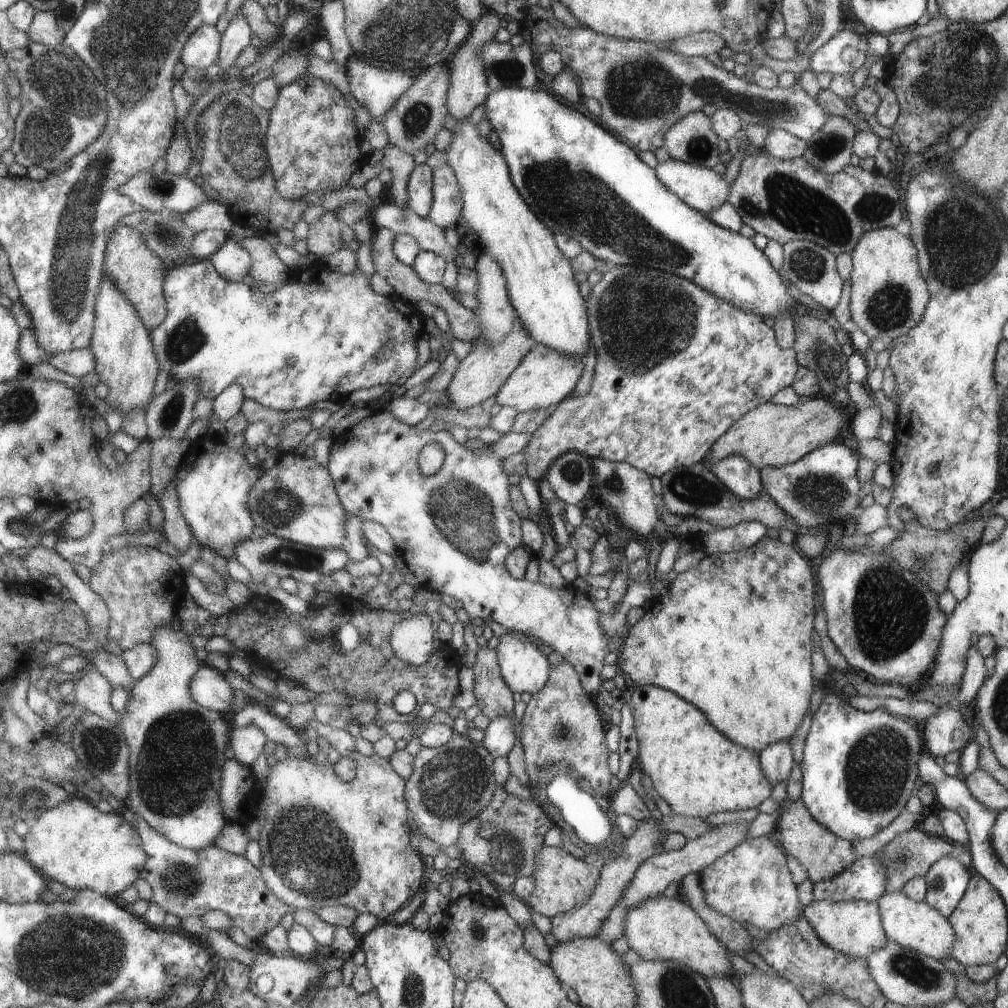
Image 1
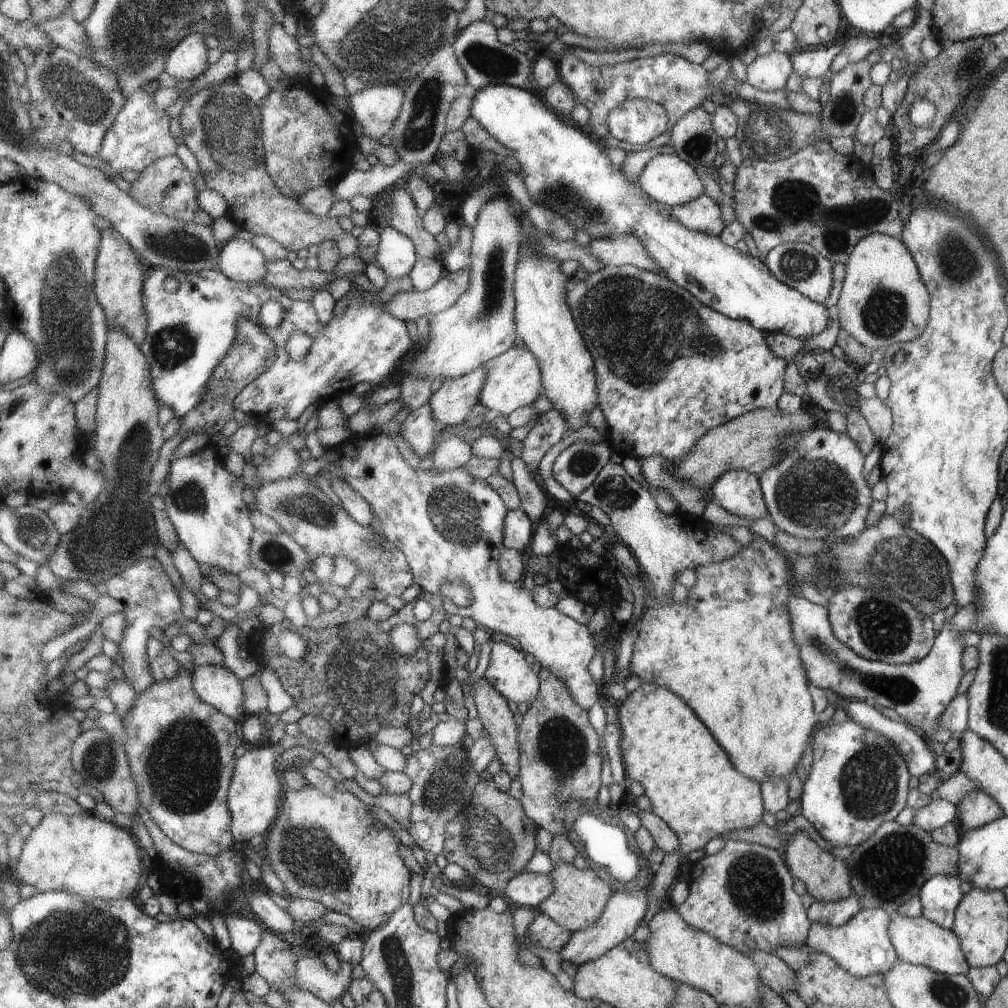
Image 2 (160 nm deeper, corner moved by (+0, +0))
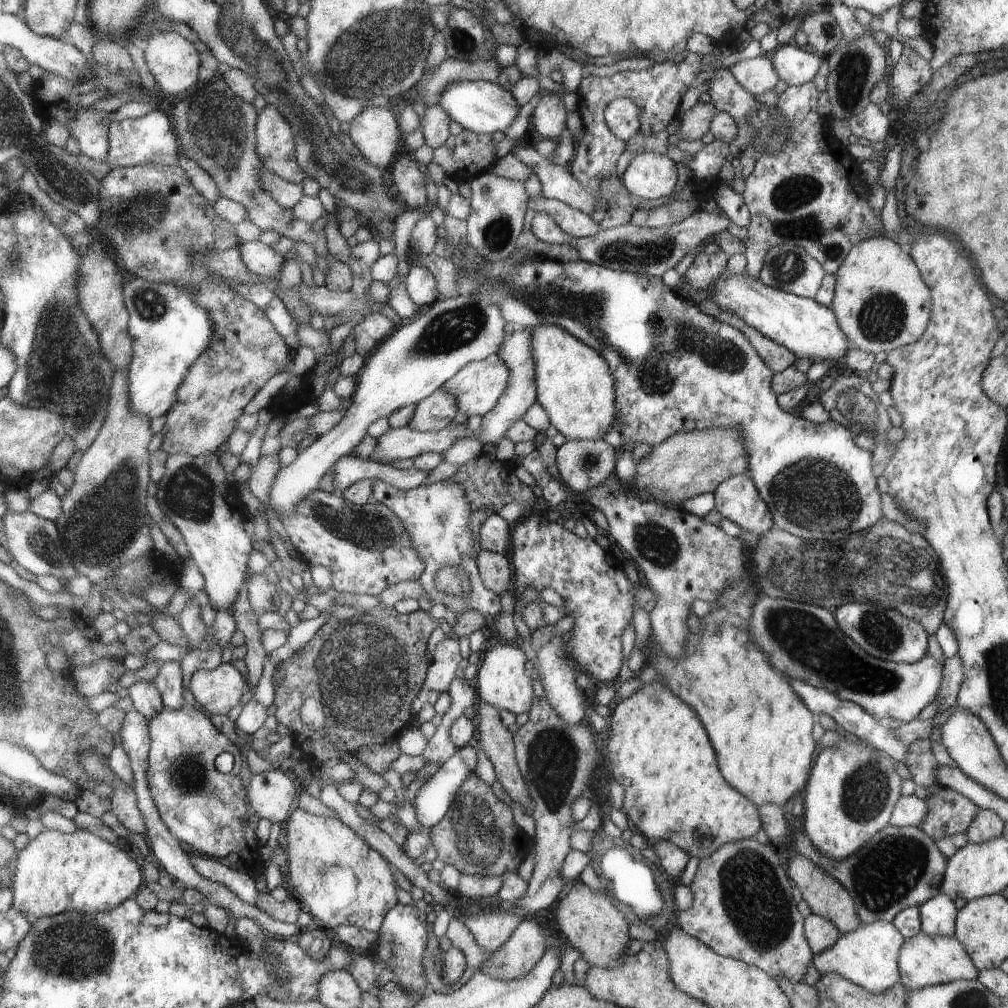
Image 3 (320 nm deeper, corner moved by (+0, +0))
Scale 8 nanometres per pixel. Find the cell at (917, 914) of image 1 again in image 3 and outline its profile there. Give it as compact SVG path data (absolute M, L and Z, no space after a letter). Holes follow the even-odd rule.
M916 933L905 940L900 952L901 983L912 991L952 981L976 981L979 970L956 937L931 937Z

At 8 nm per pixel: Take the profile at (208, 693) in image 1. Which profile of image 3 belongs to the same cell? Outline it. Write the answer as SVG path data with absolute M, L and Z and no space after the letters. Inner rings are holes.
M230 662L214 670L196 670L189 689L204 710L214 715L228 715L240 702L246 682Z

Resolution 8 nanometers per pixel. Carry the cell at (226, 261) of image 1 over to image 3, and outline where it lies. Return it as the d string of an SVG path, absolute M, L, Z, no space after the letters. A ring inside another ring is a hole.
M260 241L244 242L238 246L243 263L254 276L276 278L286 258L274 251L270 245Z

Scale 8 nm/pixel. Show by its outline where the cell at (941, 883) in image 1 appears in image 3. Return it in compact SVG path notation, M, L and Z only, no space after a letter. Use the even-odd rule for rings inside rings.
M940 894L919 906L921 930L931 937L954 937L957 917L954 901Z

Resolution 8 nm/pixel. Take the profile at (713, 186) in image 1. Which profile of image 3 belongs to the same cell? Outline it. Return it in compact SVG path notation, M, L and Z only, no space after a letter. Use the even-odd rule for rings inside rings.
M643 152L629 163L621 179L631 196L658 200L670 196L678 182L677 164L669 155Z

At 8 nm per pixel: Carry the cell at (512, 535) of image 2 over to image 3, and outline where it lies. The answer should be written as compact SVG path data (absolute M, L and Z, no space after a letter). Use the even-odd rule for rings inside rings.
M491 513L480 526L480 547L483 550L507 555L512 540L512 525L500 514Z

